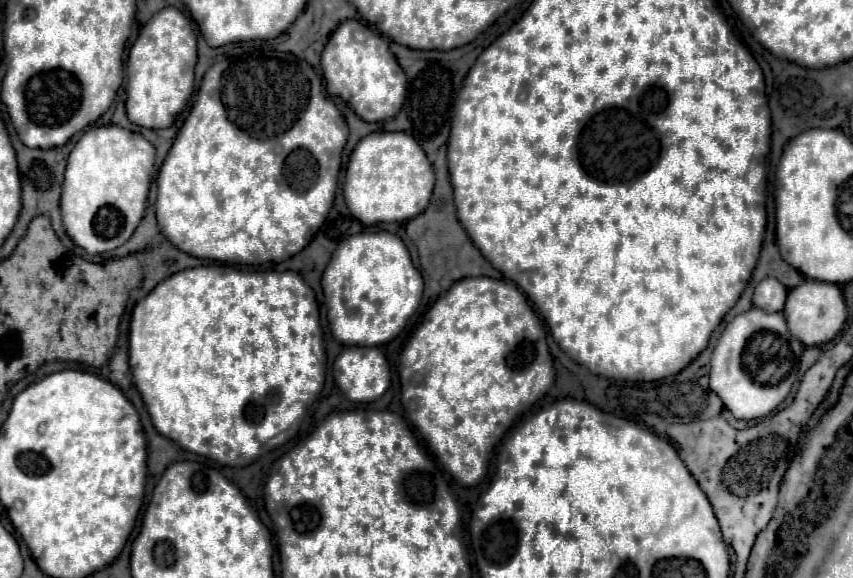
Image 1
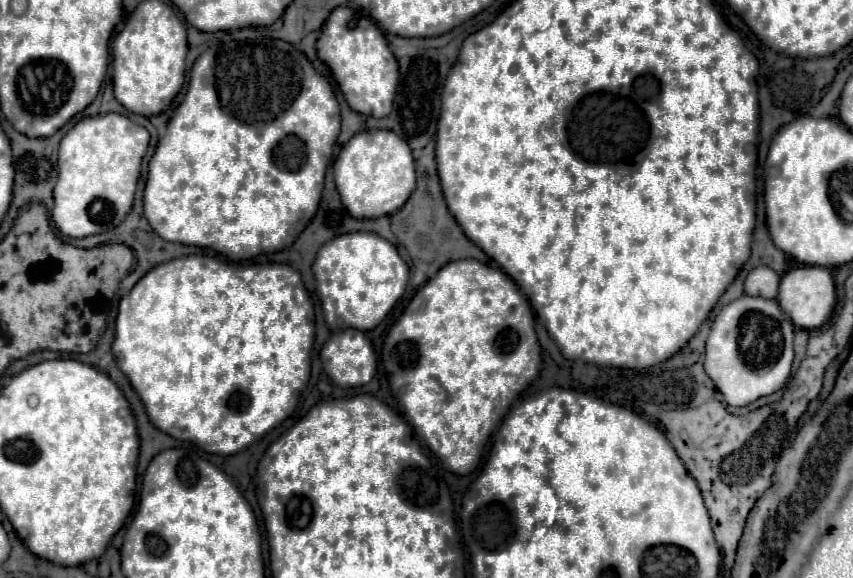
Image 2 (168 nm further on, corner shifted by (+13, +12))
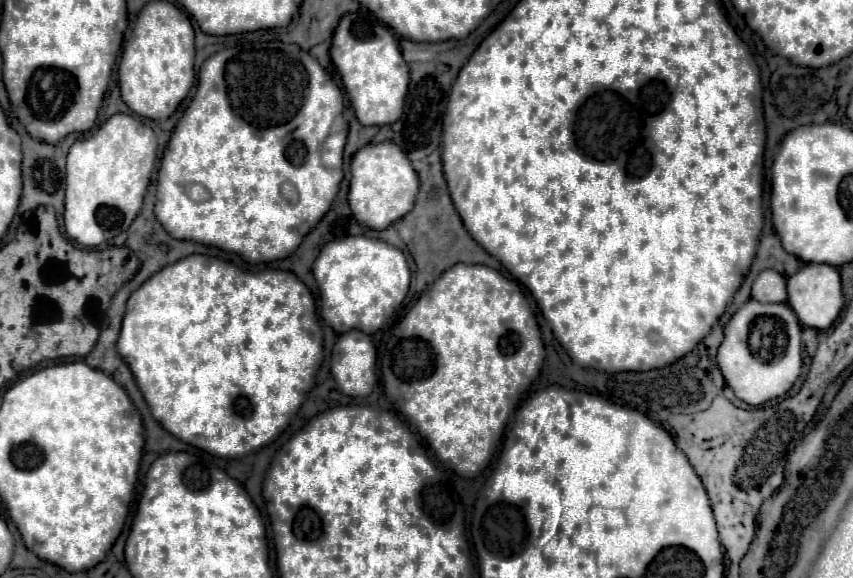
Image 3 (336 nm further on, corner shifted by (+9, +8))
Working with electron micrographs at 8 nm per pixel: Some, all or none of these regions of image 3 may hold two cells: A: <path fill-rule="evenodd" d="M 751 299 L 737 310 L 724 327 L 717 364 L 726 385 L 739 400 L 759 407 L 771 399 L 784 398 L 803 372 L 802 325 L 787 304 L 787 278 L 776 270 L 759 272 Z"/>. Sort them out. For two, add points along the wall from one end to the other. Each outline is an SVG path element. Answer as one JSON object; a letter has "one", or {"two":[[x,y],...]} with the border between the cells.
{"A":{"two":[[751,299],[760,302],[786,302]]}}

